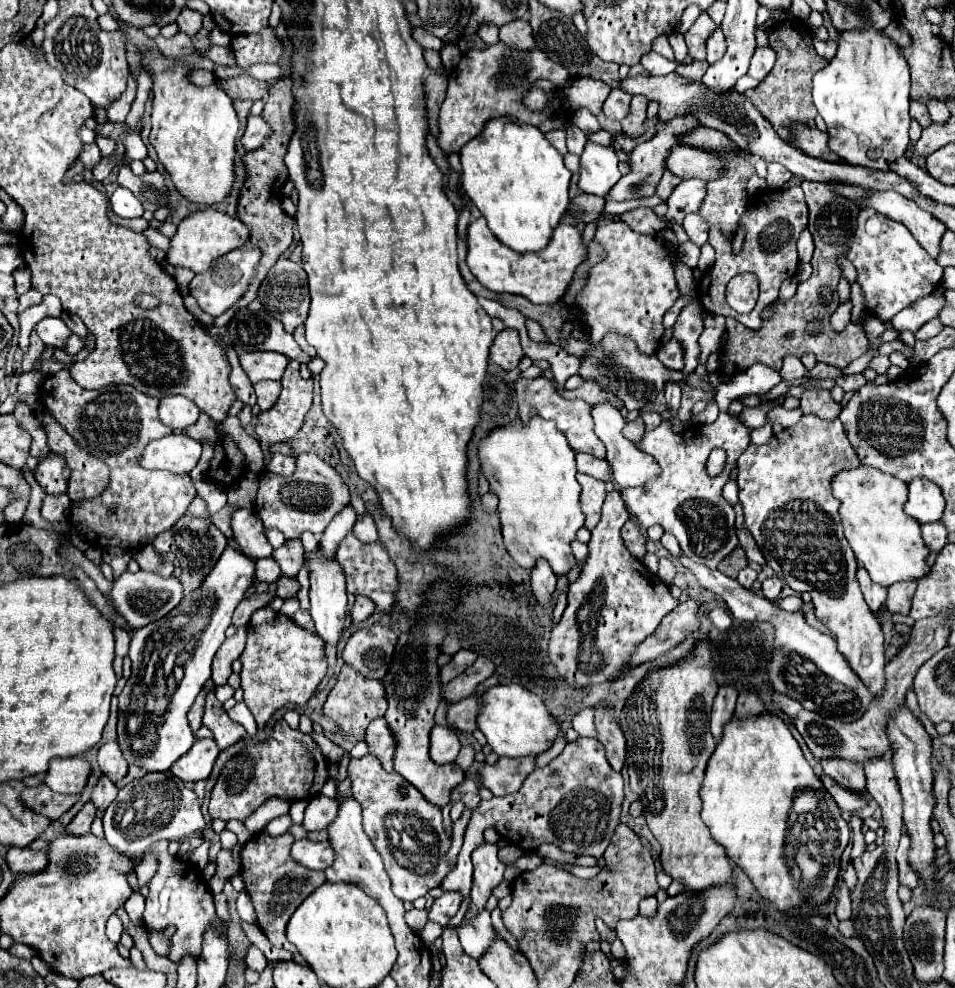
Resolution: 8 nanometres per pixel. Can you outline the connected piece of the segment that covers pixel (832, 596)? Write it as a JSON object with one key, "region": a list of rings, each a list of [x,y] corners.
{"region":[[[804,415],[796,425],[786,427],[784,431],[770,437],[764,445],[750,443],[748,449],[738,457],[738,487],[740,487],[740,503],[744,507],[744,523],[756,545],[760,547],[766,563],[782,577],[792,589],[808,591],[814,603],[814,615],[822,621],[836,637],[838,651],[844,653],[844,659],[852,667],[852,671],[860,677],[872,697],[882,697],[886,675],[884,675],[884,635],[876,615],[870,613],[858,579],[858,561],[854,557],[852,547],[848,545],[842,523],[840,523],[840,501],[832,495],[832,479],[846,469],[856,469],[860,459],[852,449],[840,419],[826,421],[816,415]]]}

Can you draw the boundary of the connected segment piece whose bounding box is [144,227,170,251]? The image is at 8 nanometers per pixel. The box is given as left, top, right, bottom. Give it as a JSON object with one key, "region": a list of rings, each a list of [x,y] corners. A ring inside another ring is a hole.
{"region":[[[146,229],[144,231],[144,235],[150,239],[150,245],[152,247],[160,247],[162,251],[168,251],[168,247],[170,247],[170,239],[166,237],[166,235],[162,235],[160,231],[156,231],[156,229]]]}

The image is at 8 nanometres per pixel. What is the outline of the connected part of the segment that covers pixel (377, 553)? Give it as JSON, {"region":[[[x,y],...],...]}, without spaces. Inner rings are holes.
{"region":[[[348,533],[340,543],[338,543],[338,551],[336,557],[340,561],[340,565],[344,567],[346,573],[346,583],[348,583],[348,593],[352,595],[364,595],[368,599],[374,601],[376,605],[376,613],[392,613],[394,607],[394,595],[398,591],[398,569],[392,563],[386,547],[382,541],[374,541],[374,543],[364,543],[358,537],[354,537],[354,533]]]}

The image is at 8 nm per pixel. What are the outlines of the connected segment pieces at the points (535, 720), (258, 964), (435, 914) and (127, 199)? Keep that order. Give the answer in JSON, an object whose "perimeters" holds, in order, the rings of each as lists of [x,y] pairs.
{"perimeters":[[[[496,685],[484,695],[484,709],[478,717],[478,729],[486,735],[488,745],[500,757],[536,757],[550,749],[560,735],[558,721],[548,713],[542,699],[522,685]]],[[[252,945],[252,947],[248,949],[248,955],[246,955],[246,967],[248,967],[248,969],[254,969],[254,971],[264,971],[266,965],[268,965],[266,957]]],[[[444,893],[440,899],[434,901],[432,909],[428,911],[428,921],[440,923],[444,927],[456,915],[460,903],[462,903],[460,893]]],[[[118,187],[112,193],[110,203],[112,203],[112,211],[122,219],[142,217],[142,213],[144,213],[144,207],[140,205],[140,201],[136,201],[136,197],[132,193],[128,193],[128,189],[124,189],[124,187]]]]}

